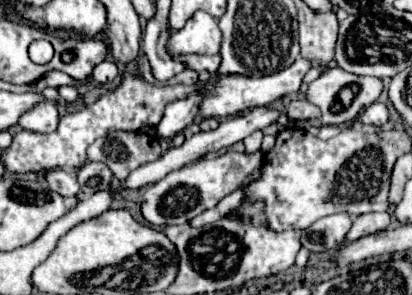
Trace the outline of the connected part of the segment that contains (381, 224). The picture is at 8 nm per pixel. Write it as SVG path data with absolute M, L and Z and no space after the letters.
M368 212L368 214L362 214L358 216L354 222L352 222L352 228L348 230L346 238L350 242L362 238L362 236L368 236L368 234L374 234L374 232L380 232L380 230L386 230L390 226L390 214L388 212Z

